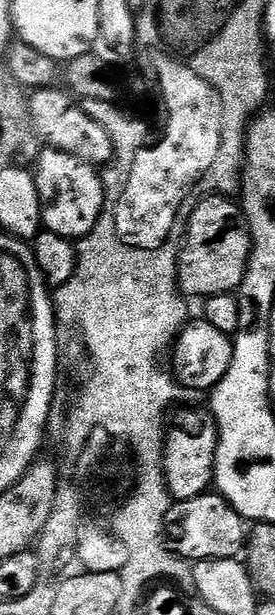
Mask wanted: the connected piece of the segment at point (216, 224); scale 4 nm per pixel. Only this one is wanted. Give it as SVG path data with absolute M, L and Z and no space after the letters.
M223 194L202 199L189 215L179 251L177 285L182 295L204 300L216 294L233 294L245 275L250 249L249 222L244 209L232 197Z

